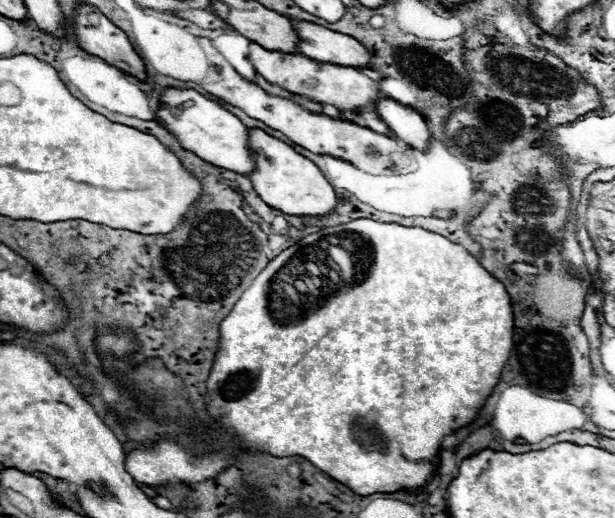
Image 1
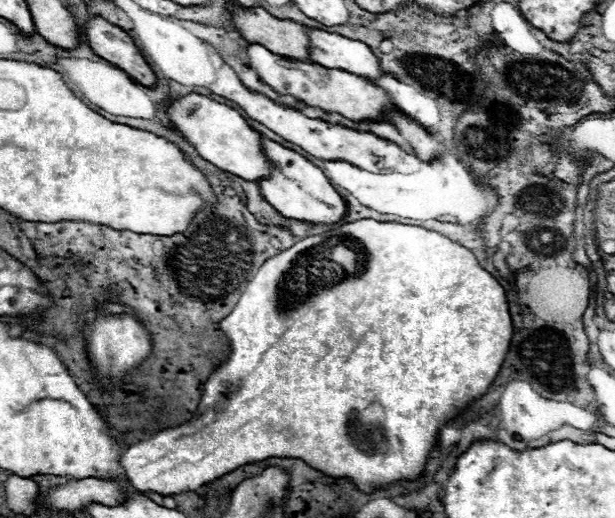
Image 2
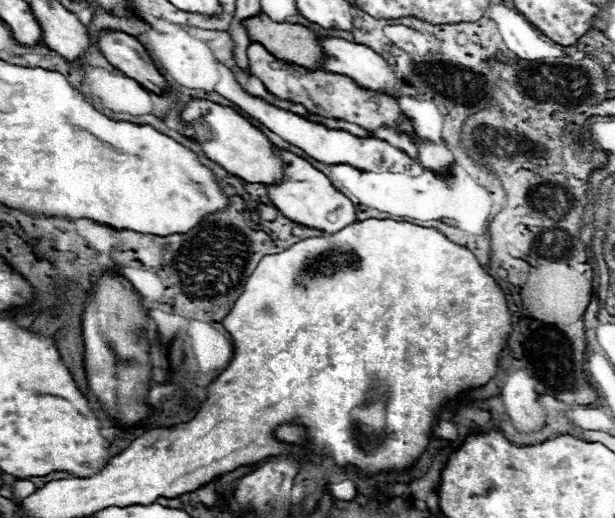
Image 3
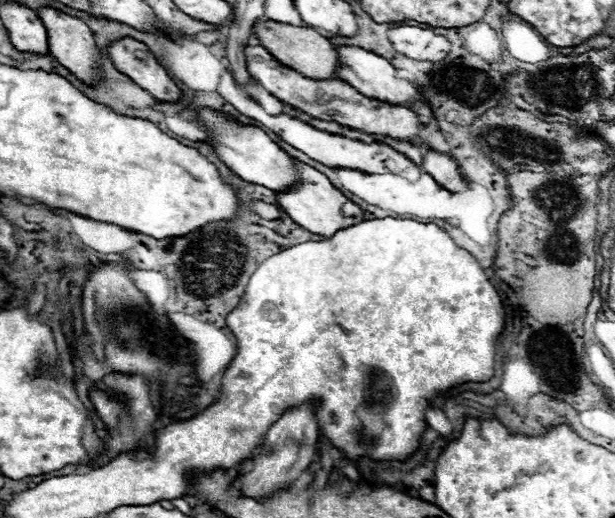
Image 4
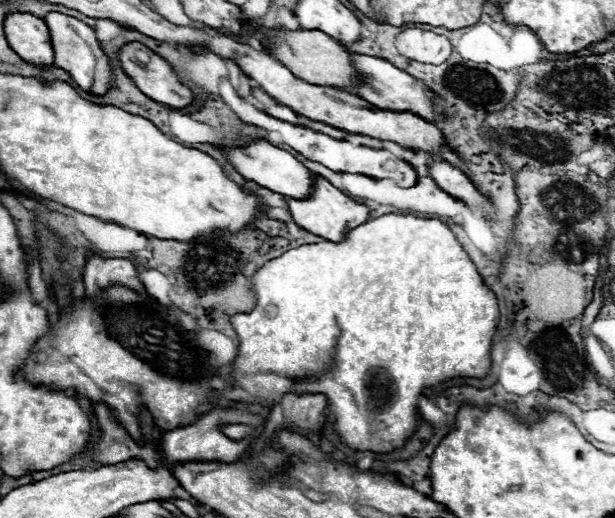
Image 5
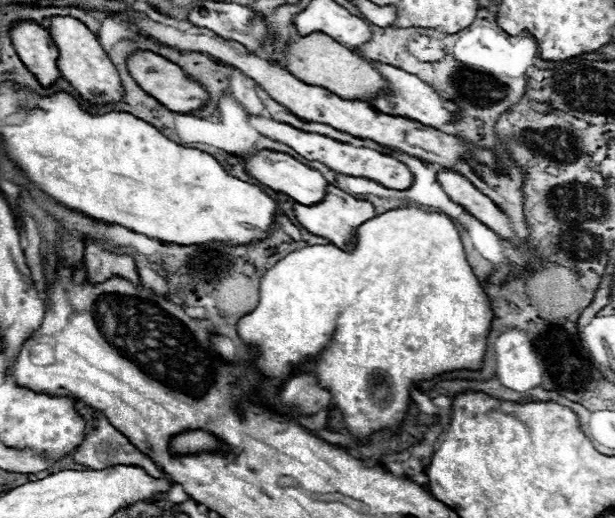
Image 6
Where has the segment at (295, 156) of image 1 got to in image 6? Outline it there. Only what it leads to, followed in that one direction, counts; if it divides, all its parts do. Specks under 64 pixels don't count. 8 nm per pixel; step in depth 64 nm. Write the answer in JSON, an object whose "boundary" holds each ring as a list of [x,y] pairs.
{"boundary":[[[328,186],[328,194],[322,202],[312,204],[312,206],[304,206],[304,204],[296,204],[296,218],[298,222],[312,234],[322,236],[326,240],[330,240],[334,246],[350,252],[354,248],[354,236],[360,224],[372,220],[376,216],[376,210],[370,202],[366,200],[358,200],[334,186]]]}

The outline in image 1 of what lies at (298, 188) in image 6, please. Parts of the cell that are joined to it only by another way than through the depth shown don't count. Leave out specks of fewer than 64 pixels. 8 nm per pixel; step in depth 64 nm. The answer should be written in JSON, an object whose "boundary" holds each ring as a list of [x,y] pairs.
{"boundary":[[[176,88],[162,90],[158,118],[160,124],[164,124],[166,130],[170,130],[180,140],[182,146],[186,146],[186,150],[194,152],[202,160],[242,176],[250,176],[256,170],[256,162],[252,160],[252,152],[248,146],[248,128],[222,104],[204,98],[200,92]]]}

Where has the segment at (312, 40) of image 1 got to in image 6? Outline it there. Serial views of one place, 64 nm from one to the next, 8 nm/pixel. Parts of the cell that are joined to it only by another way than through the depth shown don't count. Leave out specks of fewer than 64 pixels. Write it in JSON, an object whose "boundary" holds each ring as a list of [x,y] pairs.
{"boundary":[[[374,62],[374,66],[378,66],[380,74],[390,82],[392,86],[392,94],[390,96],[382,96],[378,100],[372,100],[372,106],[384,114],[390,114],[390,116],[402,116],[402,118],[410,118],[410,120],[416,120],[424,126],[430,126],[430,128],[436,128],[440,130],[444,124],[452,122],[454,120],[454,112],[450,112],[448,108],[444,108],[444,100],[440,98],[440,94],[428,86],[426,82],[422,82],[418,76],[414,74],[408,74],[404,70],[398,70],[394,66],[386,66],[386,64],[380,64],[380,62]]]}

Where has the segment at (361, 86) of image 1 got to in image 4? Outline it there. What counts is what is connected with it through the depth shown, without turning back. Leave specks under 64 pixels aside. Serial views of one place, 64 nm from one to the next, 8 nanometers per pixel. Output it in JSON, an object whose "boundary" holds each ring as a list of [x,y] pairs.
{"boundary":[[[246,46],[246,68],[250,76],[262,84],[270,94],[274,94],[278,100],[294,106],[296,110],[302,110],[318,120],[338,122],[340,126],[348,126],[354,130],[362,130],[366,134],[378,134],[378,136],[390,136],[394,140],[406,140],[416,142],[422,140],[420,130],[424,124],[418,120],[418,116],[404,108],[404,106],[390,106],[390,104],[378,104],[376,100],[370,100],[362,94],[358,94],[350,84],[344,80],[310,80],[302,78],[298,72],[286,68],[282,62],[278,62],[272,54],[266,52],[262,46]]]}

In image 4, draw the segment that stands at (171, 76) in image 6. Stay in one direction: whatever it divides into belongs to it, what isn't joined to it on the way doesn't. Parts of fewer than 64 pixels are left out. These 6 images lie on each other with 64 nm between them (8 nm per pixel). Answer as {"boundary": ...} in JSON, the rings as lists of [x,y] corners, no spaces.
{"boundary":[[[122,38],[108,46],[108,56],[122,74],[132,78],[156,100],[178,102],[182,98],[182,90],[168,76],[166,68],[156,60],[146,44],[132,38]]]}

